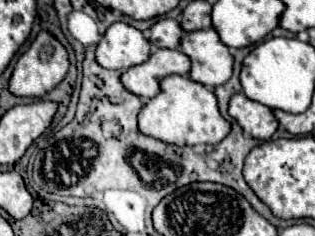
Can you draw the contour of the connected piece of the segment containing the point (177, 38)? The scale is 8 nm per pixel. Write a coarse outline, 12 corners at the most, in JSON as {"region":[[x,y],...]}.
{"region":[[173,19],[151,27],[151,45],[179,49],[183,29]]}

